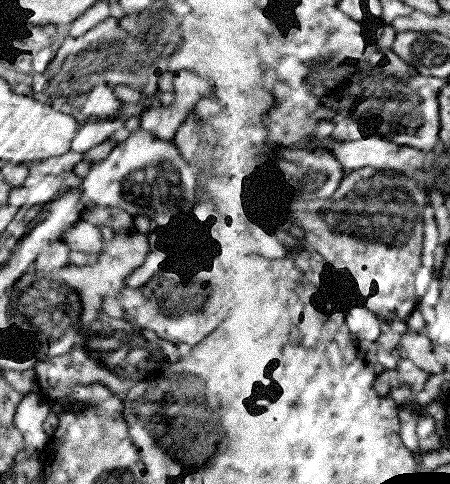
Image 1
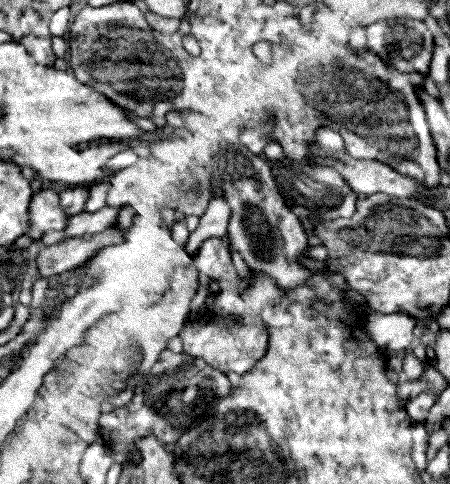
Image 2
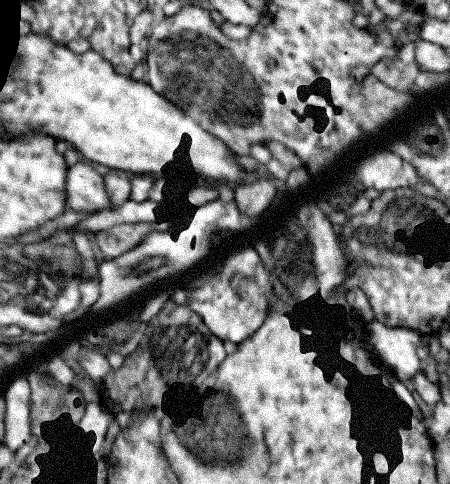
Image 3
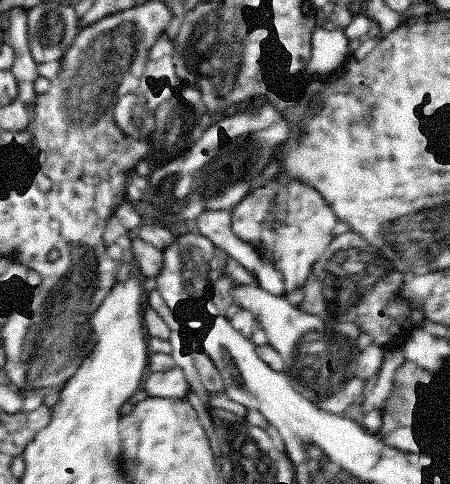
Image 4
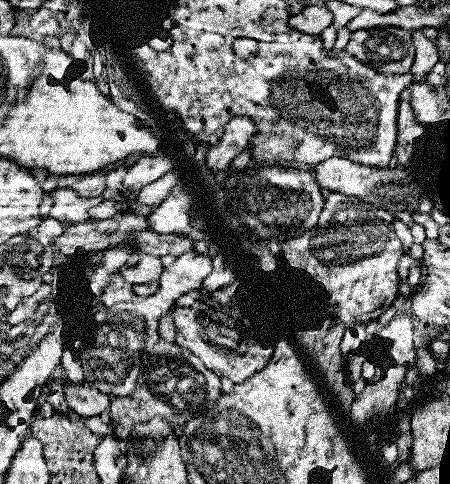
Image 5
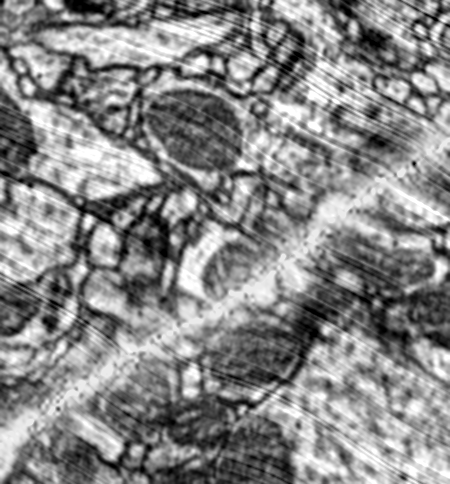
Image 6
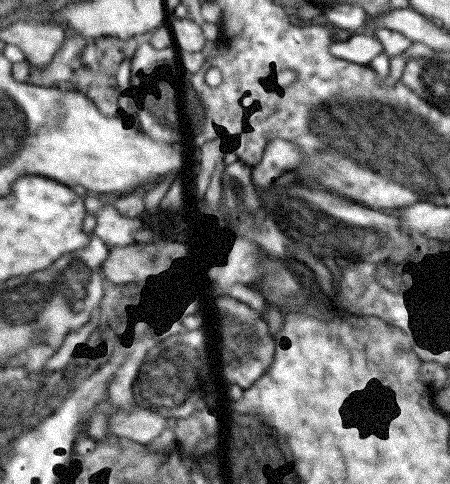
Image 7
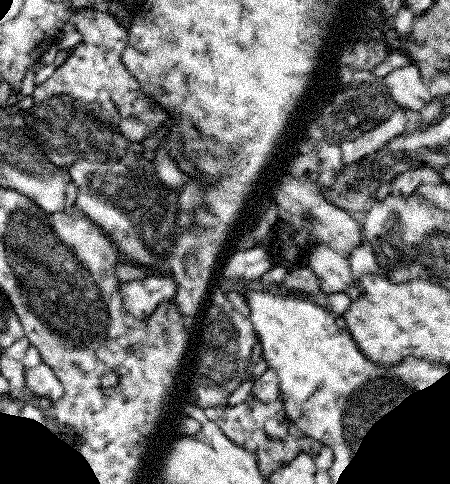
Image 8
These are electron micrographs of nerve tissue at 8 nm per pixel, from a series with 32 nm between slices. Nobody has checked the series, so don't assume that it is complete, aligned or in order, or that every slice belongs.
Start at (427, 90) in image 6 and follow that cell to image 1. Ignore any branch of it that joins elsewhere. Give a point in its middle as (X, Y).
(392, 7)

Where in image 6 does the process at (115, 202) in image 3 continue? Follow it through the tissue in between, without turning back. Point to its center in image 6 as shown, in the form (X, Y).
(123, 218)

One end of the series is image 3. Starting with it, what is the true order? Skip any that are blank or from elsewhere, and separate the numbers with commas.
3, 4, 2, 1, 5, 7, 8, 6

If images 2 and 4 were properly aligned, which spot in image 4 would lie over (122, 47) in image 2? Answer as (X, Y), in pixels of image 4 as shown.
(52, 329)

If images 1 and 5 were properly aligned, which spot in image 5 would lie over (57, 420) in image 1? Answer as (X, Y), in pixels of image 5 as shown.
(128, 461)

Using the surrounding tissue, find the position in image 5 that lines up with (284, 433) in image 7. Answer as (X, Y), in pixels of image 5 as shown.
(268, 428)

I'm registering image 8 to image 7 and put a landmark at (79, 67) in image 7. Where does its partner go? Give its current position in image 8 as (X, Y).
(273, 440)

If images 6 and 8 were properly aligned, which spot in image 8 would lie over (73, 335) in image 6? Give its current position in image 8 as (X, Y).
(373, 195)

